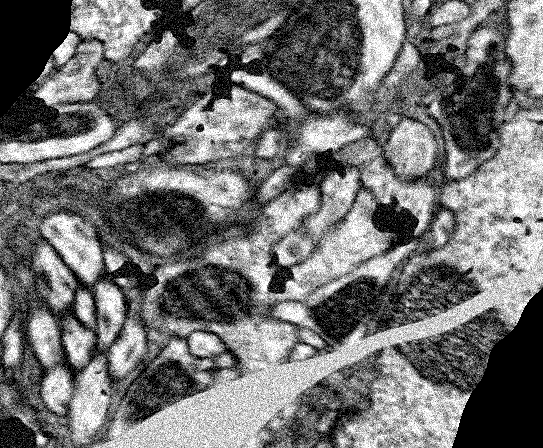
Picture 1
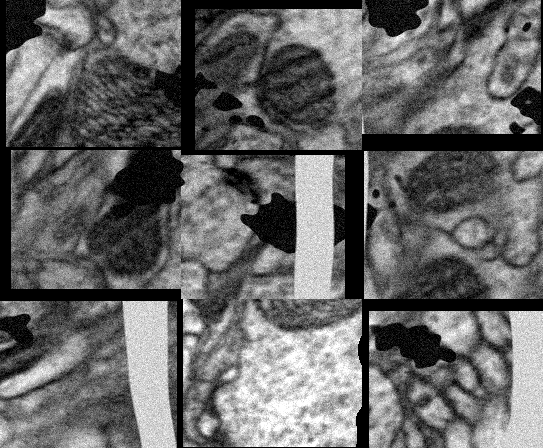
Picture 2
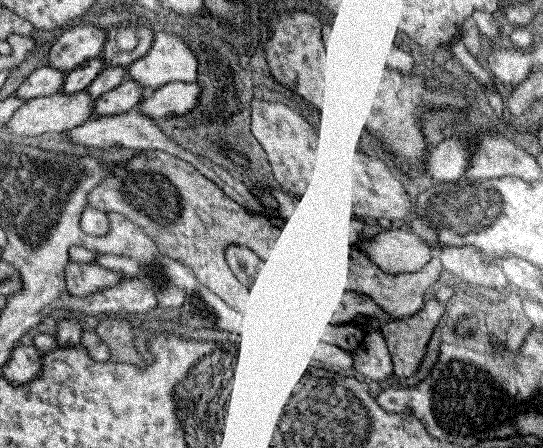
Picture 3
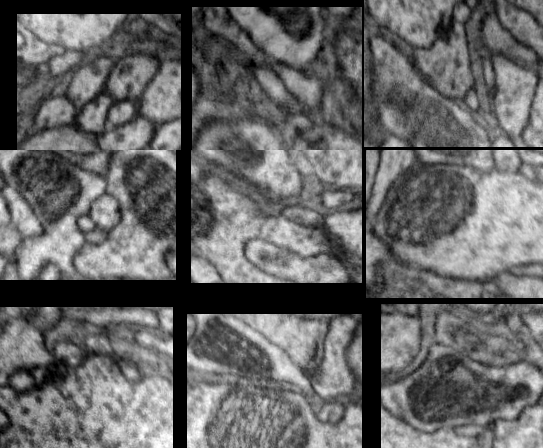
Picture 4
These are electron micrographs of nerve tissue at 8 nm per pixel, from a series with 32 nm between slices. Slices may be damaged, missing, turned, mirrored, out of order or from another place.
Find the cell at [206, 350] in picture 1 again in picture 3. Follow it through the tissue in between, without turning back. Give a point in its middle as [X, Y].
[95, 223]

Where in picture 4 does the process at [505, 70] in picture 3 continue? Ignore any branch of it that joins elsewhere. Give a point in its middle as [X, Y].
[516, 86]

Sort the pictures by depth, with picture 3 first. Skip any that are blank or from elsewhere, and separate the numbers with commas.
3, 2, 4, 1

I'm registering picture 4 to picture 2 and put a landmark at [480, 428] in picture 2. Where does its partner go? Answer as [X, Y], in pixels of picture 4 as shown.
[75, 129]

